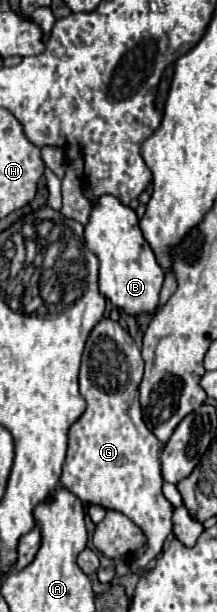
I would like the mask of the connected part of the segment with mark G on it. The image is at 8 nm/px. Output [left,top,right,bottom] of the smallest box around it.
[62,318,174,571]

